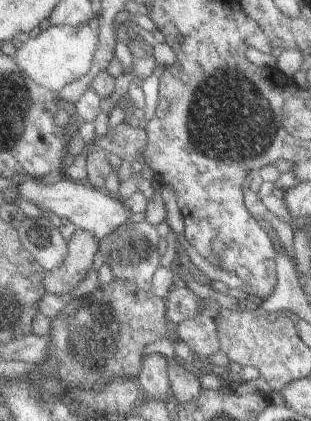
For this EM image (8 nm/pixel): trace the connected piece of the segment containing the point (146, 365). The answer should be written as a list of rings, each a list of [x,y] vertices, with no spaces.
[[[150,353],[142,358],[135,381],[140,386],[143,398],[165,399],[168,397],[166,358],[159,353]]]

